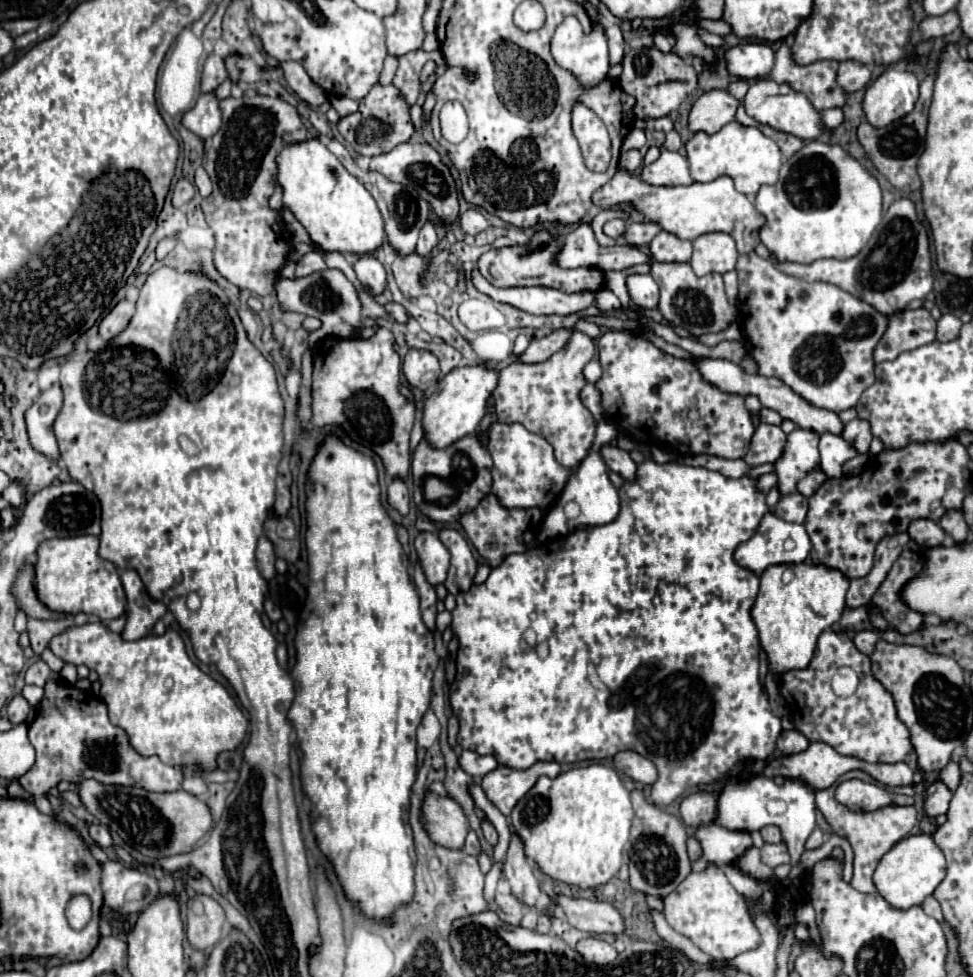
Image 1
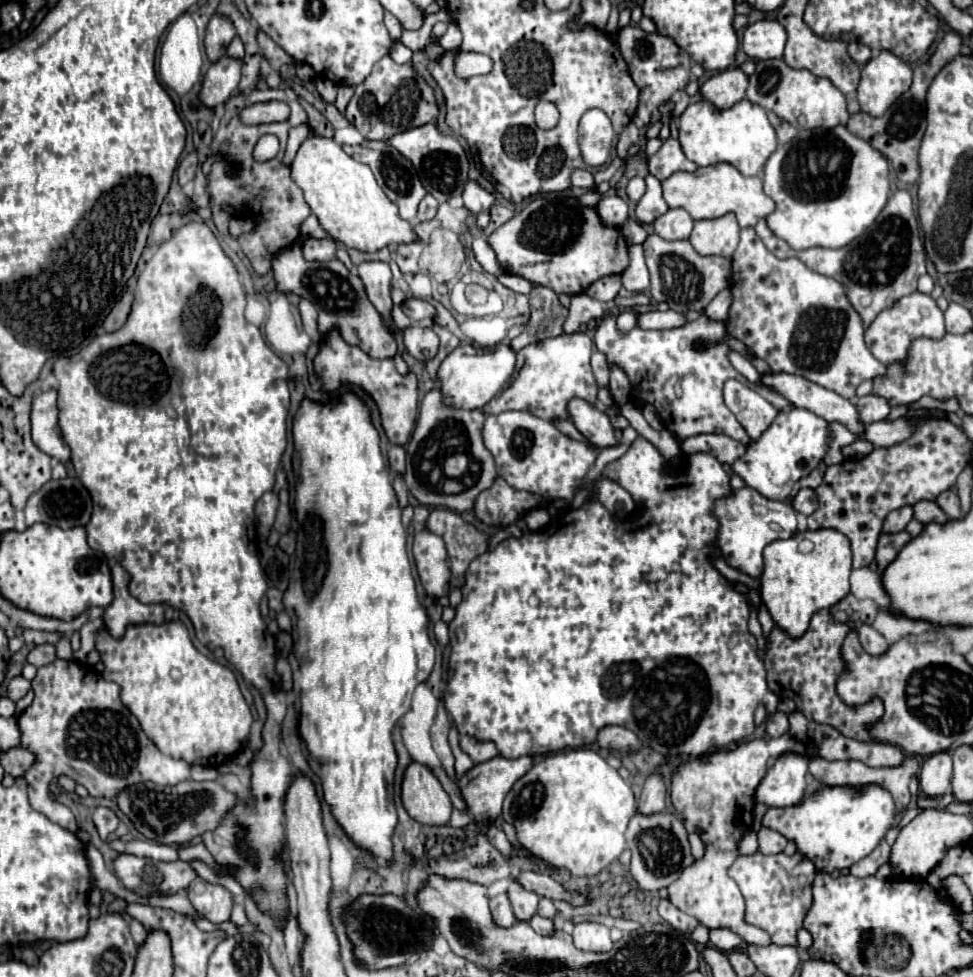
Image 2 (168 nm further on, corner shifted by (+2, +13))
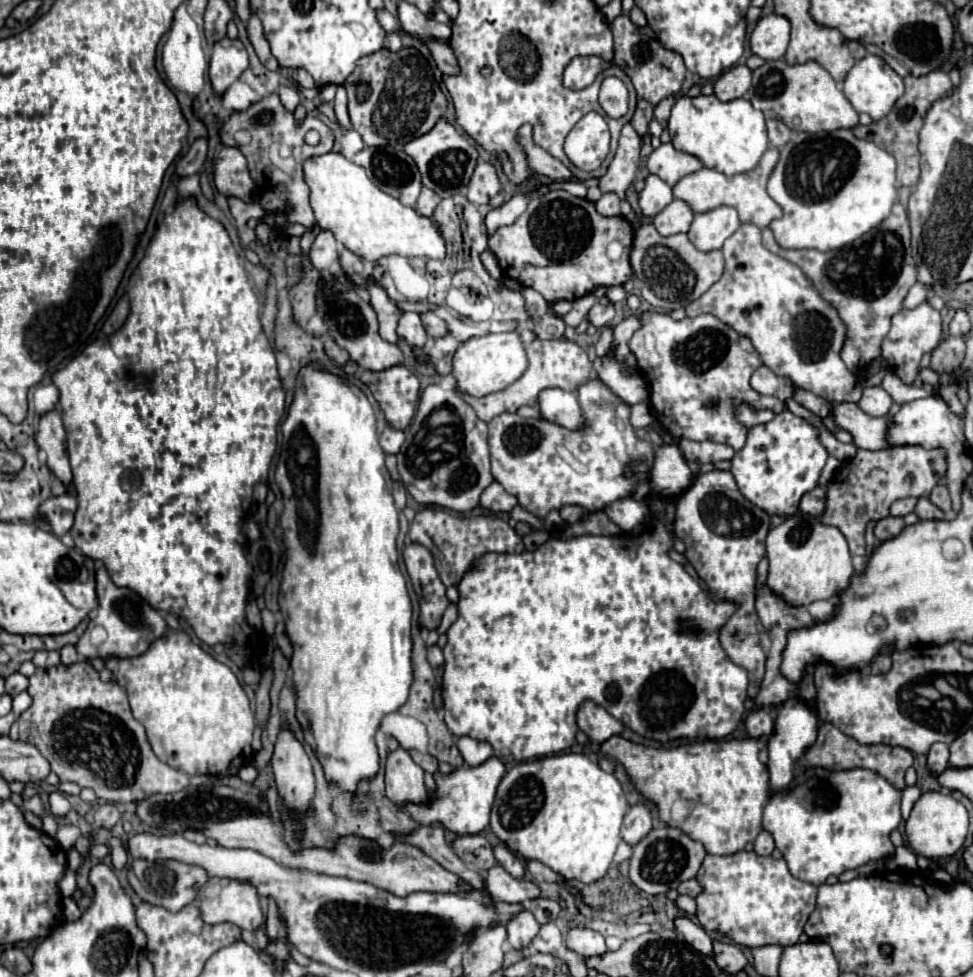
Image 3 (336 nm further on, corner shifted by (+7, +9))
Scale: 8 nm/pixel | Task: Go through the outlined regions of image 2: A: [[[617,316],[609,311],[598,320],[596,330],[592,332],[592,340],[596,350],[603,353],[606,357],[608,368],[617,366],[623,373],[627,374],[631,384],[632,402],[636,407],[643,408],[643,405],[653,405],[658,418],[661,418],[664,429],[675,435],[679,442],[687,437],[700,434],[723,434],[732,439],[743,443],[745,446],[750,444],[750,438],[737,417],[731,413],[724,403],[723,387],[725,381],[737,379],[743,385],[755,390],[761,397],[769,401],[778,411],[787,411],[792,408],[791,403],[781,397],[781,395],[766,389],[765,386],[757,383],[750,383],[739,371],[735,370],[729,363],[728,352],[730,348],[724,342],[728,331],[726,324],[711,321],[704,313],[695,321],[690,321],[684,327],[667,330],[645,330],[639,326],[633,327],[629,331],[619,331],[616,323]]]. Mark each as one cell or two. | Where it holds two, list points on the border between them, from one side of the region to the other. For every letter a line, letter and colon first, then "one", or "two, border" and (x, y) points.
A: one

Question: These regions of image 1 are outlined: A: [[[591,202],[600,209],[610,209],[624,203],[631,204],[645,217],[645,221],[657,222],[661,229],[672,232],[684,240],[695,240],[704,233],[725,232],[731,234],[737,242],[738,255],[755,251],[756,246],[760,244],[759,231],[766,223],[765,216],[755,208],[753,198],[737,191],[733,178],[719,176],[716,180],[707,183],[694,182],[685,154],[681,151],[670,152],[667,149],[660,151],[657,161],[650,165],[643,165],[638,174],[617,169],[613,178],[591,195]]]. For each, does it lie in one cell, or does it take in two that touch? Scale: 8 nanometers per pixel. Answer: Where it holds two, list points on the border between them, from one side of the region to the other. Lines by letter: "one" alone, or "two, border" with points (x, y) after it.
A: two, border (638, 173), (641, 178), (652, 185), (693, 183)

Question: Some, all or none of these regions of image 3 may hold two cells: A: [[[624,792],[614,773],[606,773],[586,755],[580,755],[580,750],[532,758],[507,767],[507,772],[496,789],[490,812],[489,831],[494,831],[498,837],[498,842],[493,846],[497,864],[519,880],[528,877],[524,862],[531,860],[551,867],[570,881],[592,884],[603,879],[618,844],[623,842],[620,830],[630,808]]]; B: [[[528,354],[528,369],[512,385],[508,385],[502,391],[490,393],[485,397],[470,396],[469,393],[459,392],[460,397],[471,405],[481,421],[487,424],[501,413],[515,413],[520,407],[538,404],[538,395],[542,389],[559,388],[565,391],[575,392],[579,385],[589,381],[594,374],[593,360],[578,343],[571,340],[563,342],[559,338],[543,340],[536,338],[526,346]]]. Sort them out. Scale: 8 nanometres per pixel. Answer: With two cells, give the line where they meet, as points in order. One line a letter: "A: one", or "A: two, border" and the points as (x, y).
A: two, border (497, 842), (503, 843), (524, 861)
B: one

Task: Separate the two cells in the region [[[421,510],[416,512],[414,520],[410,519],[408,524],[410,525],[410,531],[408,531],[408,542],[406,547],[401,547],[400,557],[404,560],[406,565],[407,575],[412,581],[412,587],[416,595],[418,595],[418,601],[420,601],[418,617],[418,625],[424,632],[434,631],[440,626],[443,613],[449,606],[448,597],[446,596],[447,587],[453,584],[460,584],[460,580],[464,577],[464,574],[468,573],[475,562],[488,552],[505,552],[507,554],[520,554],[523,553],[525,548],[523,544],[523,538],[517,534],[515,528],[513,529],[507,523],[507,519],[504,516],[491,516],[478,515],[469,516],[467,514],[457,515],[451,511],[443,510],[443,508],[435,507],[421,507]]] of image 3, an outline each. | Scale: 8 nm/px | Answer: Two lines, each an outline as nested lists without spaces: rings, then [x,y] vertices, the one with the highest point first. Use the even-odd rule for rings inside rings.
[[[421,507],[416,512],[414,520],[410,519],[410,531],[408,531],[408,541],[419,543],[431,551],[434,564],[438,571],[438,576],[447,587],[453,584],[460,584],[464,574],[468,573],[475,562],[488,552],[505,552],[507,554],[523,553],[525,548],[523,538],[517,534],[507,523],[504,516],[478,515],[469,516],[467,514],[457,515],[443,508]]]
[[[413,541],[406,543],[410,545],[406,545],[404,551],[401,547],[400,557],[420,601],[418,625],[424,632],[437,630],[450,604],[446,586],[438,576],[431,551]]]

